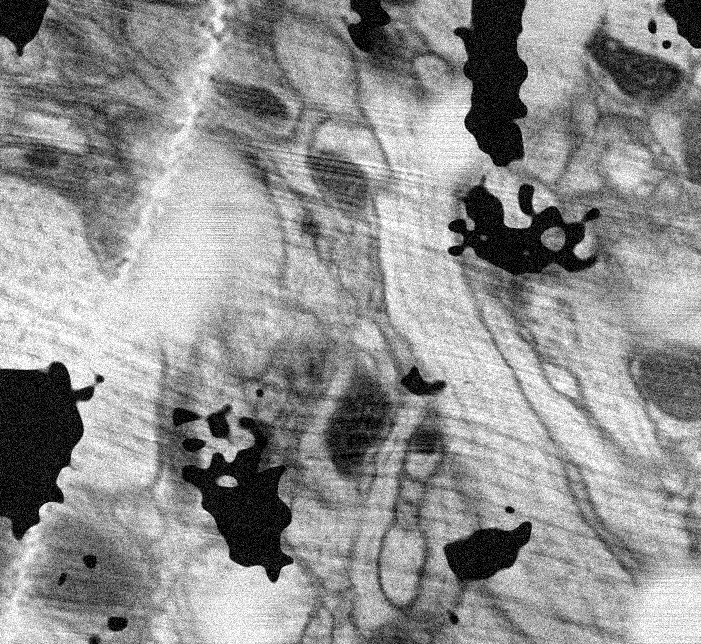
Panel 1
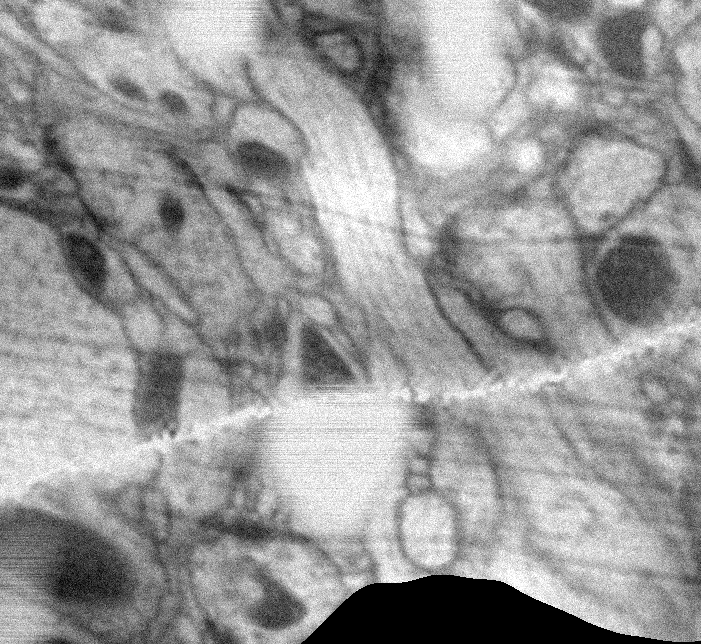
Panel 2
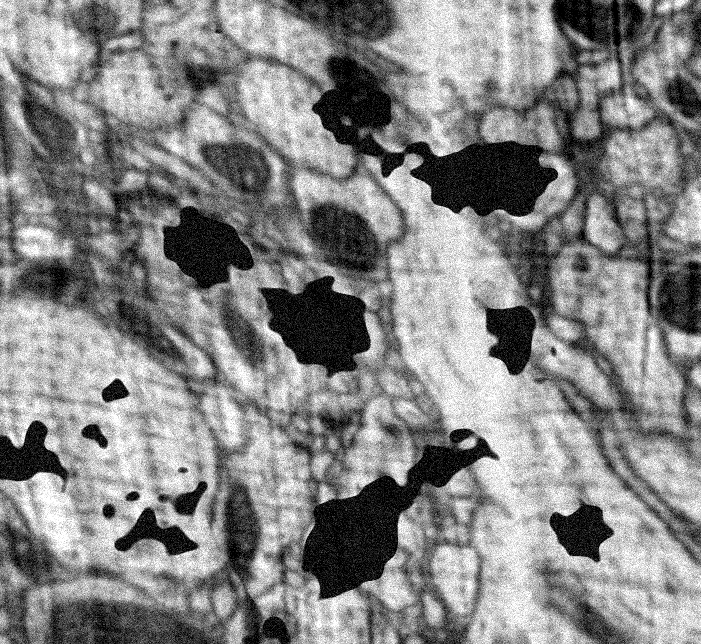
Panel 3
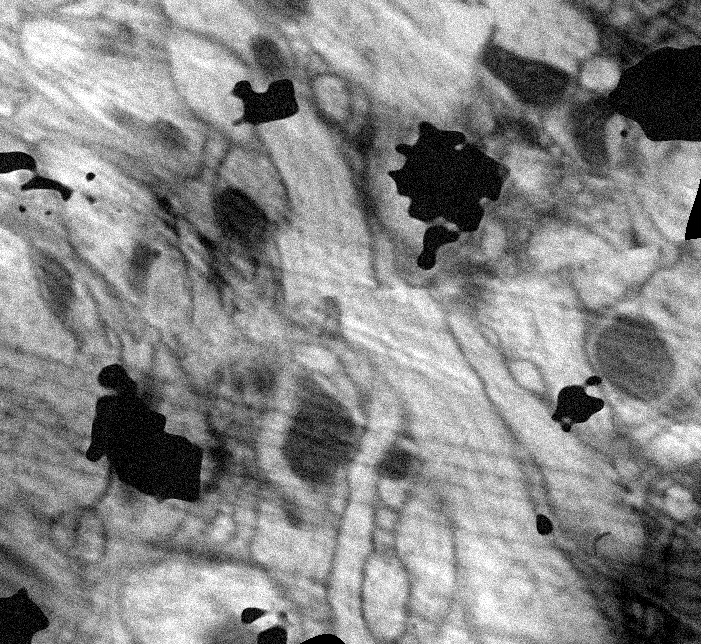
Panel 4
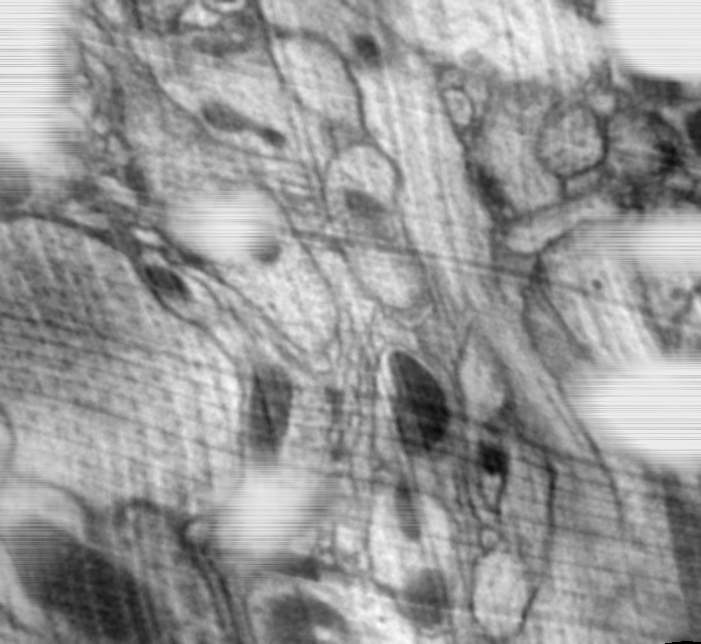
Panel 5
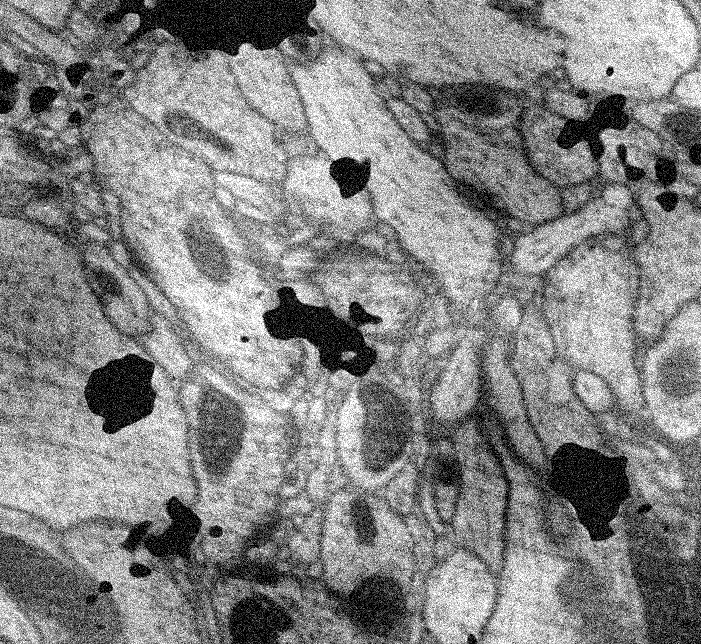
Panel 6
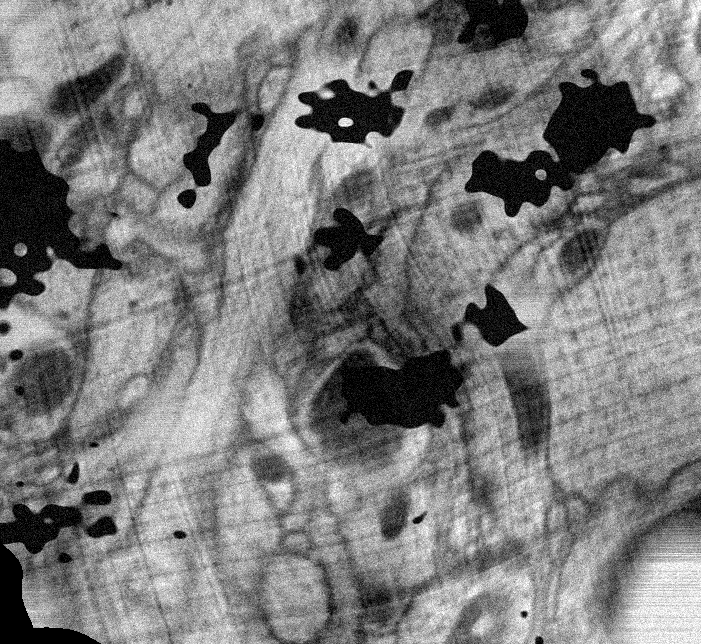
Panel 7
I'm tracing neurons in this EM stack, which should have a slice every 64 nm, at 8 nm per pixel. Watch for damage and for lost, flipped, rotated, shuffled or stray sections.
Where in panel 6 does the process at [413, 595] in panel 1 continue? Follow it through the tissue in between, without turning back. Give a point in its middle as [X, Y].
[461, 597]

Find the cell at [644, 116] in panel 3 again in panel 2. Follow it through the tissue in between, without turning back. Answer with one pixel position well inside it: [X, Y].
[553, 86]

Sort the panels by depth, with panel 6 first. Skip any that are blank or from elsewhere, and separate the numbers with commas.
6, 5, 7, 2, 4, 1, 3

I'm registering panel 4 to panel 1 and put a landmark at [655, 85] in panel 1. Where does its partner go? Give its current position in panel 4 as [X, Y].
[547, 91]

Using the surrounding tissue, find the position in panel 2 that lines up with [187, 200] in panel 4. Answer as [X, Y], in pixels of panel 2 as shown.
[205, 160]

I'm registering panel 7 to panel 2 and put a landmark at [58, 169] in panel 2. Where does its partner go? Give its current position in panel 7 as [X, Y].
[596, 169]

